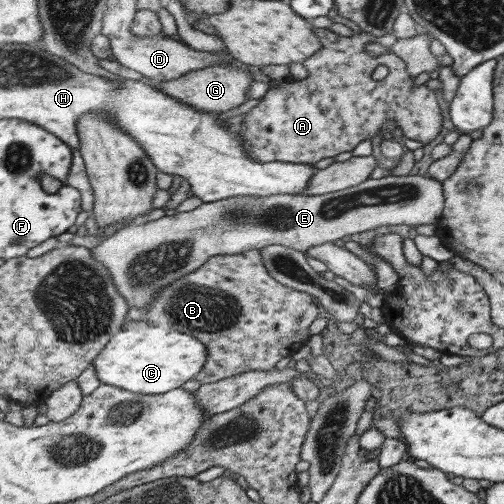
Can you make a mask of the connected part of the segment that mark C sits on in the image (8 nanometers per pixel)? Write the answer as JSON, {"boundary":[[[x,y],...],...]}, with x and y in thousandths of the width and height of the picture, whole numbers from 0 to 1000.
{"boundary":[[[282,629],[254,635],[244,645],[244,657],[220,669],[185,720],[200,760],[276,782],[317,784],[359,770],[367,758],[391,750],[413,714],[415,694],[391,669],[355,659],[339,645],[302,645]]]}

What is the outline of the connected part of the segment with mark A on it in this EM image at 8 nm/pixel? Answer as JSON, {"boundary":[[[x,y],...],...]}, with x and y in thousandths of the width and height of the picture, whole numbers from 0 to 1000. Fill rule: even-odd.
{"boundary":[[[627,56],[627,71],[635,75],[637,83],[637,99],[629,101],[627,107],[613,111],[613,117],[599,125],[599,129],[609,137],[611,151],[593,157],[585,153],[573,153],[569,157],[558,159],[558,167],[554,173],[538,171],[524,190],[518,194],[518,202],[506,212],[500,212],[492,218],[484,228],[482,248],[476,250],[476,262],[482,266],[482,274],[486,274],[486,290],[494,298],[494,306],[506,312],[508,317],[518,317],[518,321],[542,321],[542,319],[558,319],[558,321],[581,321],[589,325],[623,325],[637,313],[657,313],[669,310],[669,306],[677,306],[677,302],[692,302],[712,286],[712,282],[720,282],[720,278],[736,278],[744,266],[748,266],[752,254],[762,252],[772,242],[780,242],[784,250],[788,250],[788,258],[792,266],[798,264],[798,270],[804,274],[812,274],[812,278],[827,278],[827,282],[837,282],[839,286],[847,286],[851,280],[859,278],[871,258],[875,258],[875,218],[867,208],[867,194],[863,194],[863,181],[847,175],[843,165],[819,175],[819,153],[808,145],[806,129],[800,125],[794,113],[786,111],[786,105],[768,101],[752,111],[730,111],[728,103],[722,99],[724,87],[730,83],[750,83],[758,91],[776,91],[788,73],[780,62],[772,62],[764,65],[760,71],[744,71],[726,63],[708,63],[698,65],[696,71],[675,71],[651,58]],[[760,129],[768,133],[768,149],[756,159],[742,159],[736,153],[736,147],[744,133]]]}

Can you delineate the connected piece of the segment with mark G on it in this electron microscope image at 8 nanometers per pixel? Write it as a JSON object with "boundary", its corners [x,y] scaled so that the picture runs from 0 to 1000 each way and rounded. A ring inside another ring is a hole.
{"boundary":[[[452,127],[444,133],[423,129],[421,133],[397,135],[349,159],[335,159],[333,165],[317,167],[317,171],[308,173],[304,169],[304,175],[312,175],[327,188],[343,190],[343,194],[359,198],[363,206],[375,206],[391,218],[437,224],[462,218],[492,198],[486,188],[498,165],[502,165],[498,143]]]}

